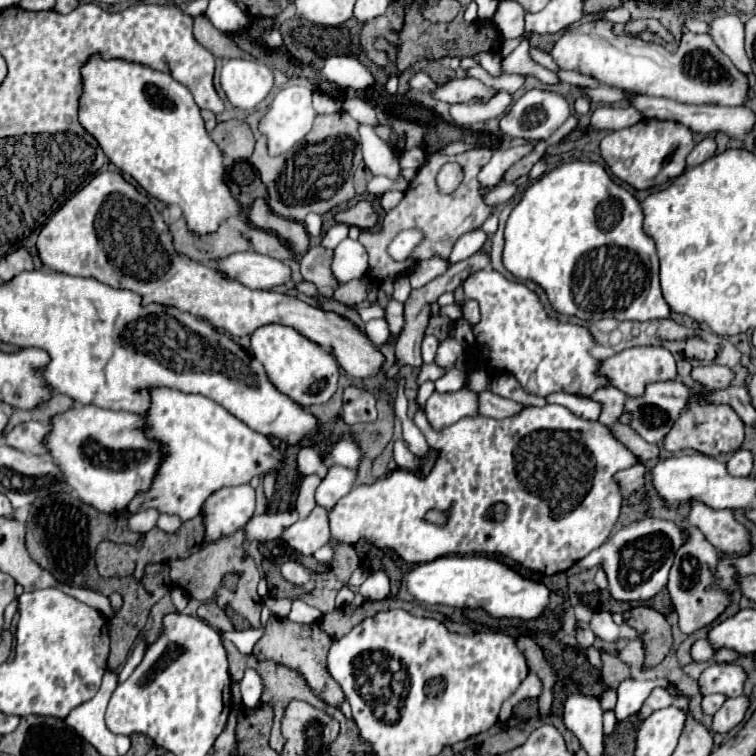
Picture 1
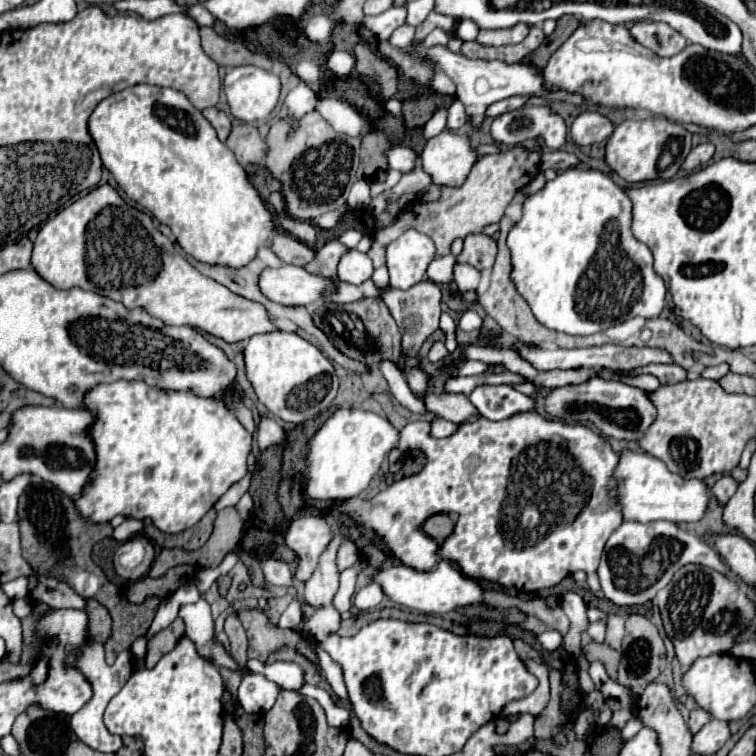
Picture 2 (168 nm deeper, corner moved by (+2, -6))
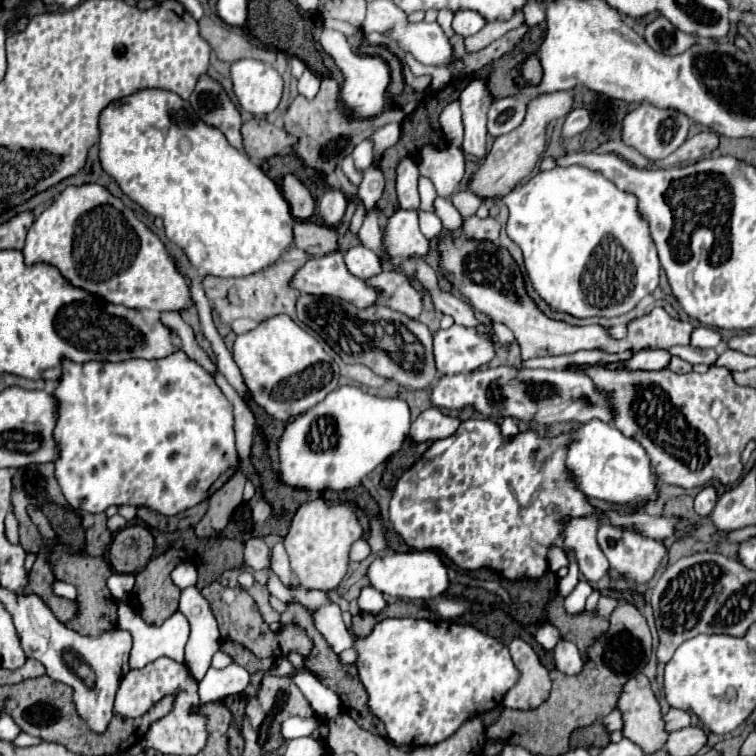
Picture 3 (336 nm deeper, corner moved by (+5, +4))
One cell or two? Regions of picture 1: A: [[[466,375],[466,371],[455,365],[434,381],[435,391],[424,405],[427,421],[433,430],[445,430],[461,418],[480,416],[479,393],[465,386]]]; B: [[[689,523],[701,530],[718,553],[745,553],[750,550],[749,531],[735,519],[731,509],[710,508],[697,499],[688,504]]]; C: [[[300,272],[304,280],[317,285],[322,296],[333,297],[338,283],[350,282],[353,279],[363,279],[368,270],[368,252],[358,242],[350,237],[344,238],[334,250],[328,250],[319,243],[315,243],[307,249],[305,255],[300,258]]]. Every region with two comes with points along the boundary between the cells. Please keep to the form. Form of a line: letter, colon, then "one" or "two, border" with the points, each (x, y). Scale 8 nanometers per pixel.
A: two, border (464, 386), (454, 391), (435, 391)
B: one
C: two, border (334, 250), (329, 268), (331, 274), (338, 282)

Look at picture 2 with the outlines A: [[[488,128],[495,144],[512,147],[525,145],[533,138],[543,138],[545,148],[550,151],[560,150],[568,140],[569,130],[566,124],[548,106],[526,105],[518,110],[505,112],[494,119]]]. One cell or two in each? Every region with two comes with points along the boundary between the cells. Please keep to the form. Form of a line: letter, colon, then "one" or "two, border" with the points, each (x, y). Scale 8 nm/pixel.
A: one

